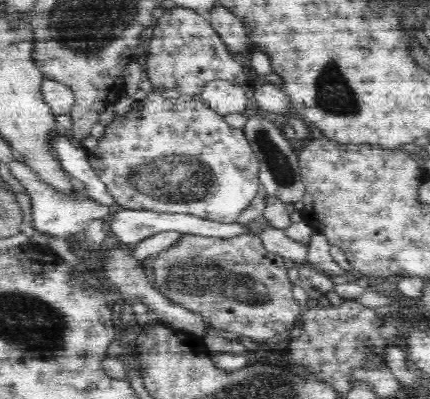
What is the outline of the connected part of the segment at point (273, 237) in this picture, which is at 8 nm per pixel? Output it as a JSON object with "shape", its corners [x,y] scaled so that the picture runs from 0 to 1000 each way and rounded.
{"shape":[[[623,566],[602,581],[600,589],[605,591],[612,619],[623,632],[644,637],[658,649],[672,649],[686,662],[705,662],[712,657],[716,617],[684,607],[681,599],[663,591],[656,574]]]}

